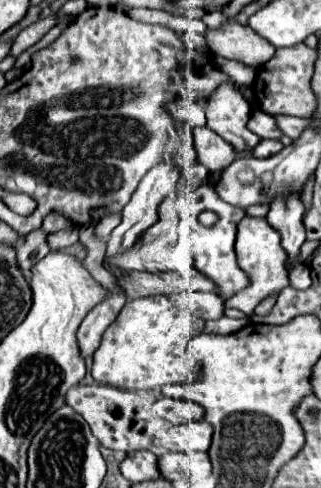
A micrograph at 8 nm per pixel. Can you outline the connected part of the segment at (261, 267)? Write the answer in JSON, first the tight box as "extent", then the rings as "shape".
{"extent":[226,216,290,316],"shape":[[[250,216],[242,218],[242,222],[238,224],[238,234],[236,234],[236,258],[238,258],[238,266],[244,268],[250,280],[250,286],[242,288],[238,294],[226,300],[226,306],[238,308],[246,316],[252,316],[252,312],[262,300],[266,300],[268,296],[278,296],[282,288],[290,284],[284,248],[280,246],[280,234],[274,228],[268,228],[264,218],[250,218]]]}

